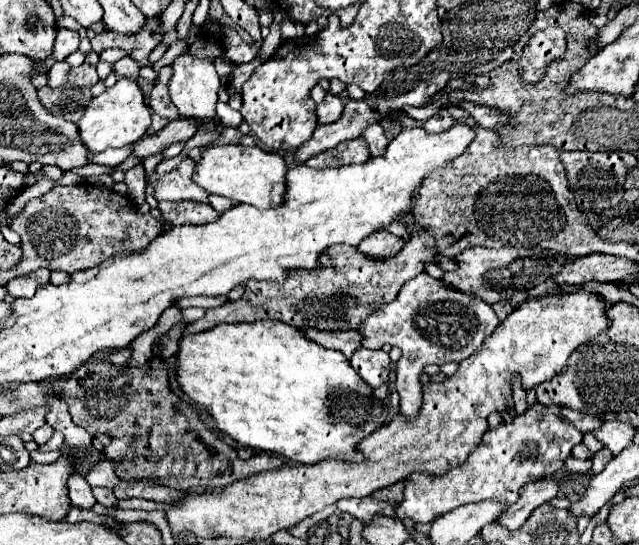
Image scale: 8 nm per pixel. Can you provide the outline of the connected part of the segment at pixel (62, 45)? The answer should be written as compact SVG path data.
M58 28L56 36L56 46L54 52L48 60L44 60L44 66L52 66L58 60L64 60L68 54L72 54L74 50L78 50L78 32L76 30L68 30L68 28Z

